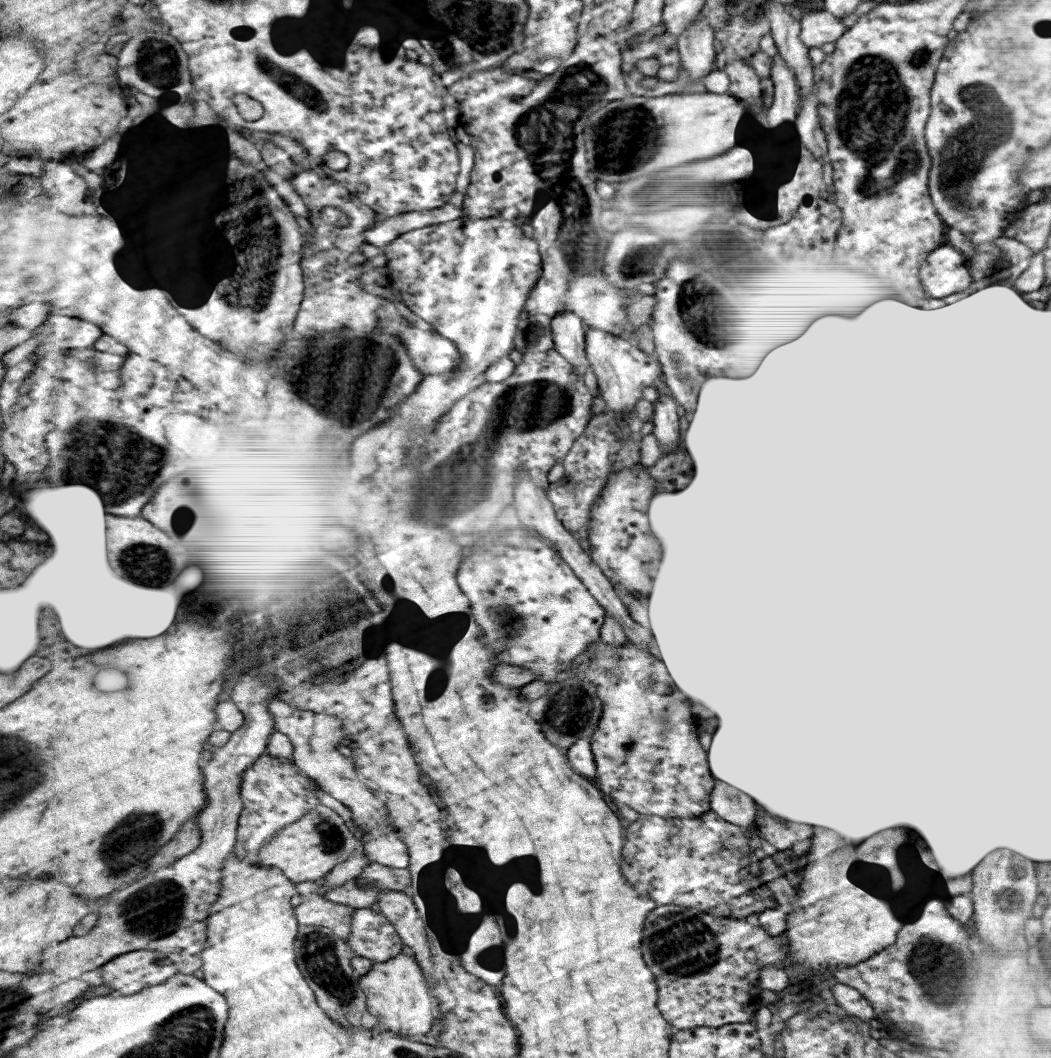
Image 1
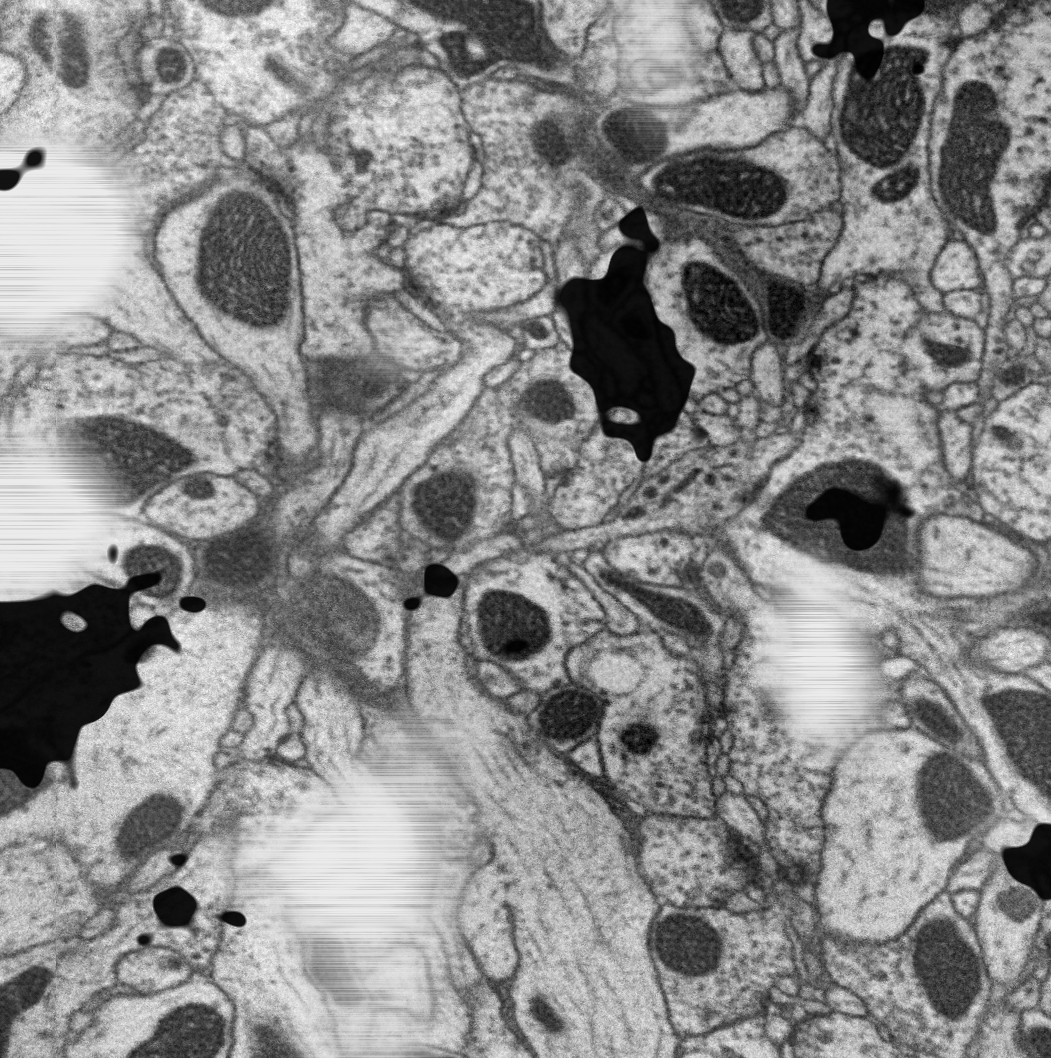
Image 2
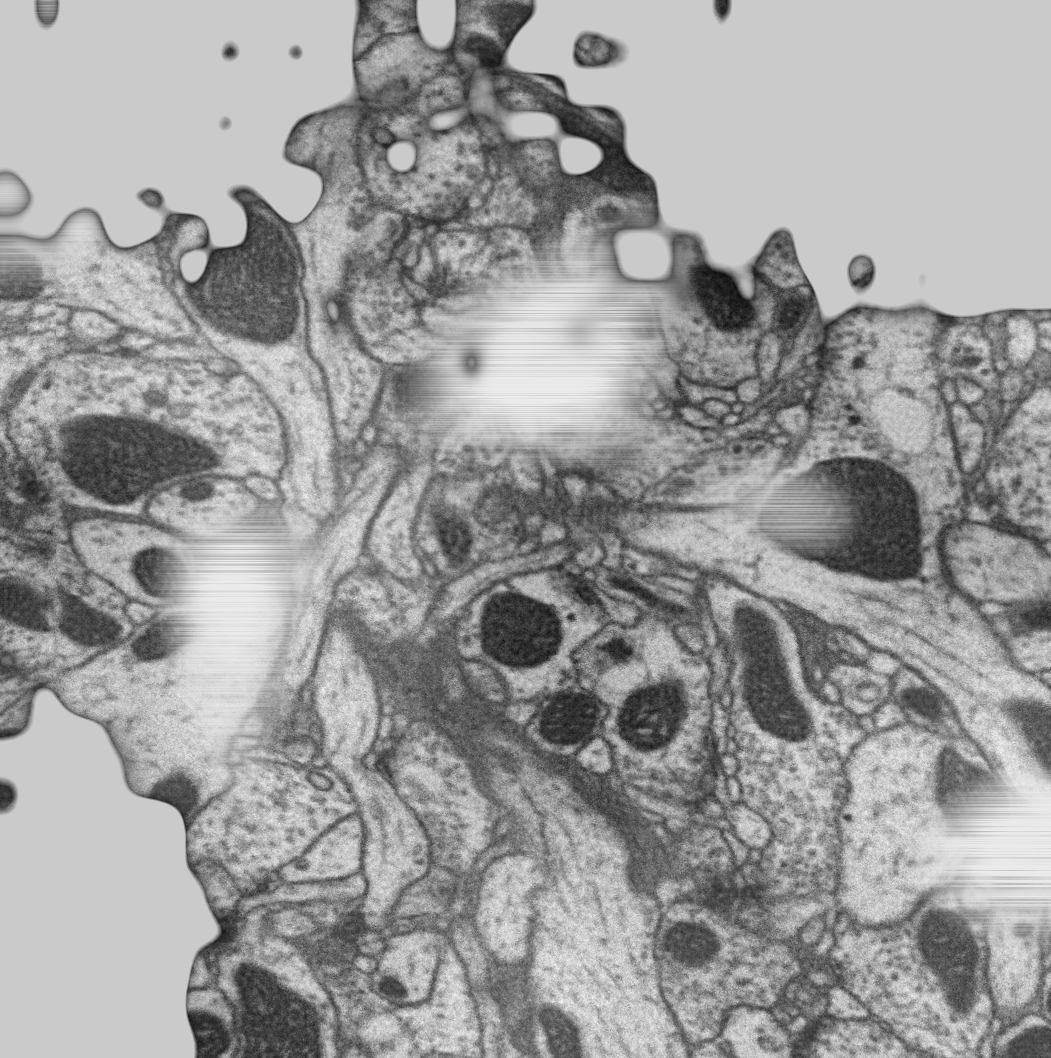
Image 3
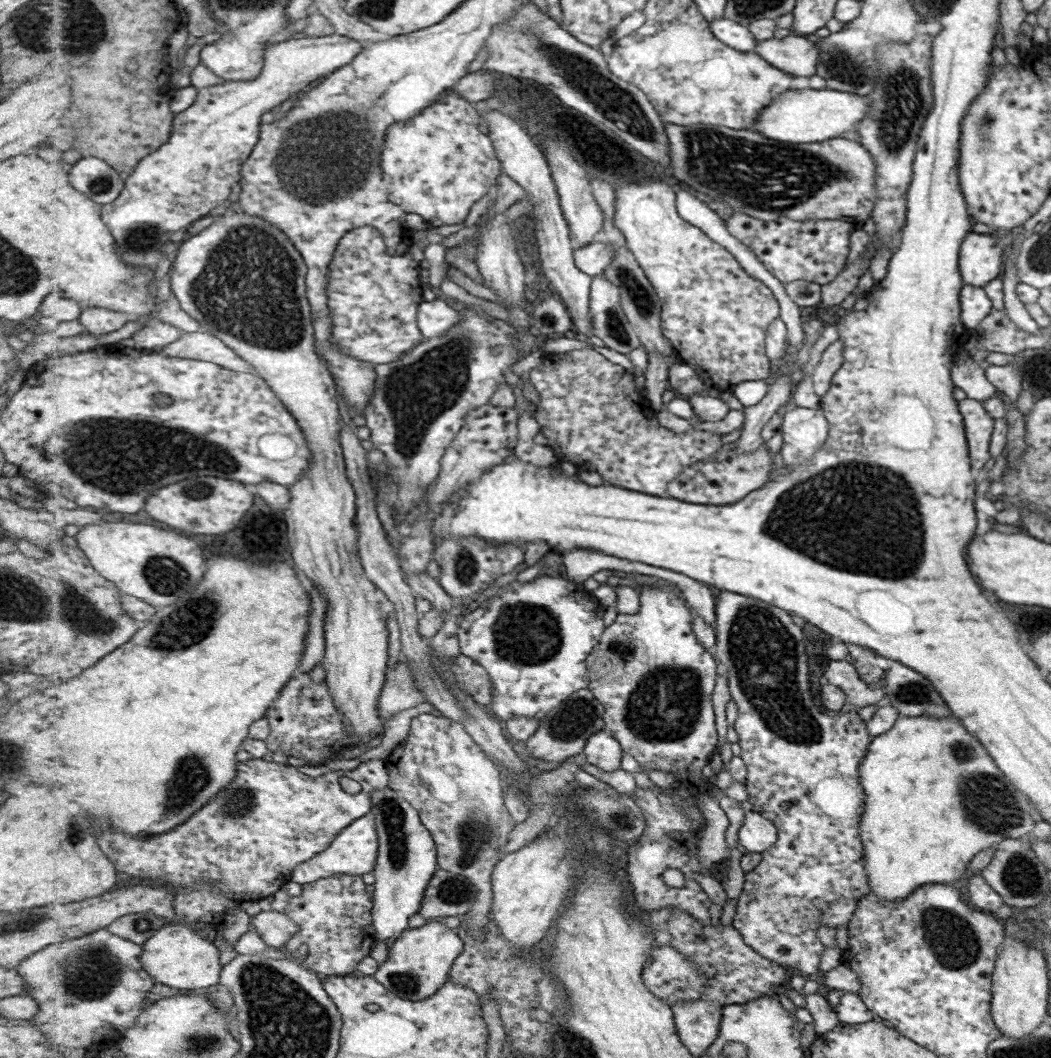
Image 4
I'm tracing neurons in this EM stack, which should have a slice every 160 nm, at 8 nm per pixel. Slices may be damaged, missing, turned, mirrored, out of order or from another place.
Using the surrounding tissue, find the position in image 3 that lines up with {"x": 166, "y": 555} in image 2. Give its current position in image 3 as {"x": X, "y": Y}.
{"x": 166, "y": 555}

